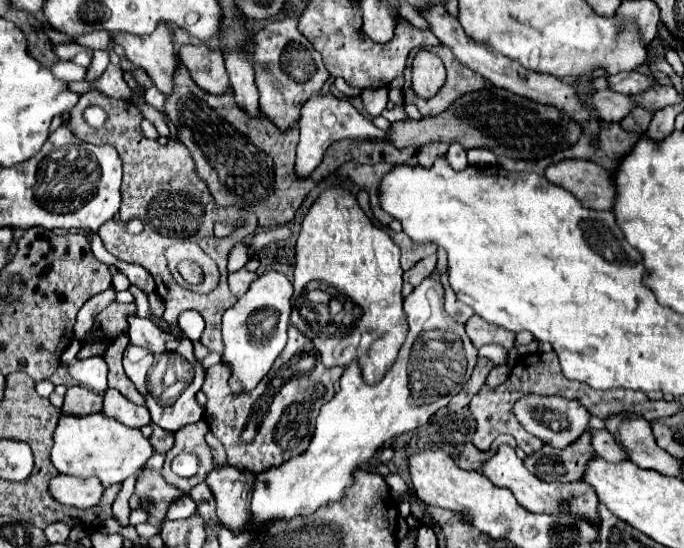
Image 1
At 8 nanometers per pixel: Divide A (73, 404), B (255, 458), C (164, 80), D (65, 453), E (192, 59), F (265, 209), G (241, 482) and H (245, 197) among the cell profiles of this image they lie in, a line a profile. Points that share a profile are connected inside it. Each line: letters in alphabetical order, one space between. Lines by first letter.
A
B
C
D
E
F H
G

